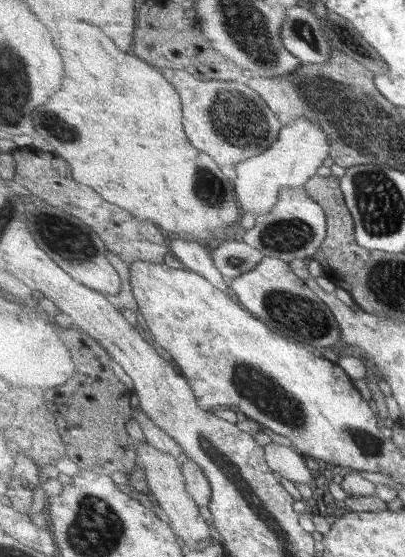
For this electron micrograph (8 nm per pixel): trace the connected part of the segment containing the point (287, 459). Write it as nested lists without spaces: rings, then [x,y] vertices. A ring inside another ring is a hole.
[[[271,442],[265,446],[265,455],[273,471],[291,482],[311,483],[313,481],[312,462],[301,453],[296,453],[290,446]]]

